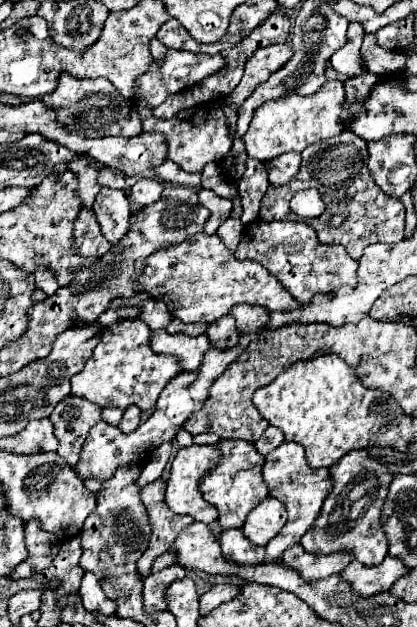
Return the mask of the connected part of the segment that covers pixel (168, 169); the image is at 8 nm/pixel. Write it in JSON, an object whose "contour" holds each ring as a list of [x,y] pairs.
{"contour":[[[166,160],[164,164],[160,164],[154,172],[162,182],[184,184],[184,186],[198,186],[200,184],[200,174],[188,174],[180,166],[176,166],[172,160]]]}

